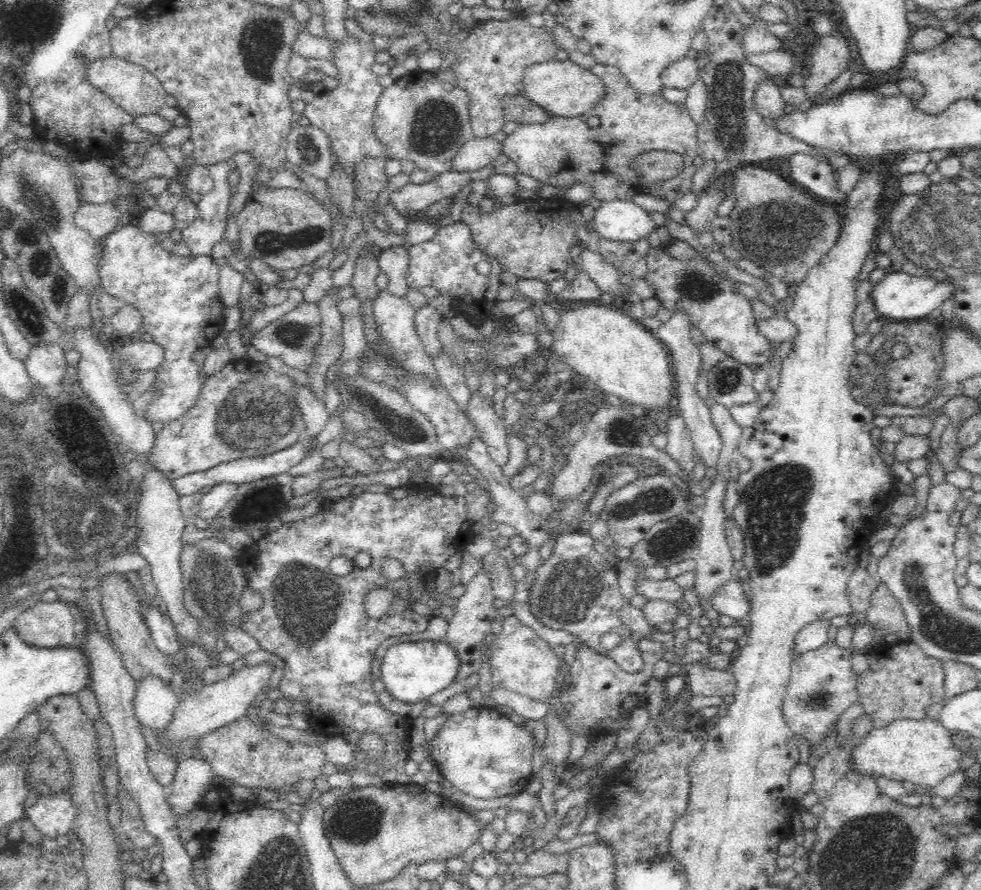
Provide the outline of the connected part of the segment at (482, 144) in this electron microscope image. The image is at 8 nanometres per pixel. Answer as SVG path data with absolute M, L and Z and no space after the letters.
M472 138L456 152L452 160L452 170L462 174L472 174L492 166L492 162L500 154L504 154L504 148L494 138Z

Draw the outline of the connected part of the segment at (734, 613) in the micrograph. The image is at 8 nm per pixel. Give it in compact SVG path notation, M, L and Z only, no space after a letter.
M728 580L712 598L712 606L718 610L718 614L728 616L732 620L748 620L750 596L746 584L742 580Z

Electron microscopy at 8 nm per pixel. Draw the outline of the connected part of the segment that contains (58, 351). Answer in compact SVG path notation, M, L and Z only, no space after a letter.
M40 342L24 360L30 380L46 392L48 398L60 398L64 394L62 380L66 380L68 364L64 360L64 348L58 342Z

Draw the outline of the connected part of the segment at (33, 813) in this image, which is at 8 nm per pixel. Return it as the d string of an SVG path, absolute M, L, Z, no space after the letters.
M68 792L54 796L38 796L38 802L26 810L32 826L42 834L56 840L60 834L70 834L76 820L76 806Z

